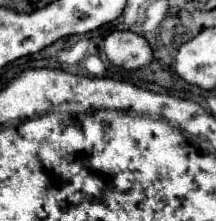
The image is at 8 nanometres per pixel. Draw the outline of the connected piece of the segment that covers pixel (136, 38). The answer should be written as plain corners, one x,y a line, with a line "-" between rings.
113,31
103,43
103,51
113,65
127,71
141,69
153,59
153,49
147,39
131,31

